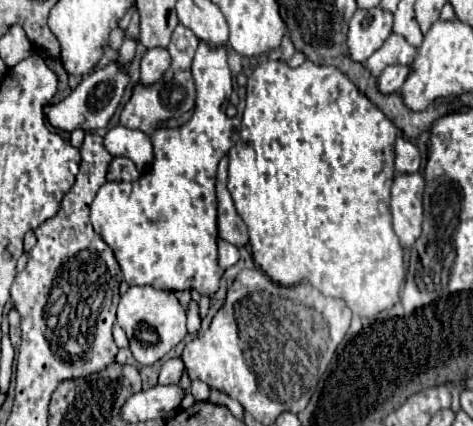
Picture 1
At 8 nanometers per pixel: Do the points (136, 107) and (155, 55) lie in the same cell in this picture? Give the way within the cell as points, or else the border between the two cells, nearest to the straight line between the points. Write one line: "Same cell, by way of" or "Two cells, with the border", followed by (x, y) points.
Two cells, with the border (140, 83), (144, 84), (145, 86), (153, 86), (153, 84), (156, 84), (159, 80), (162, 80), (164, 78), (165, 72), (170, 68), (170, 57)

